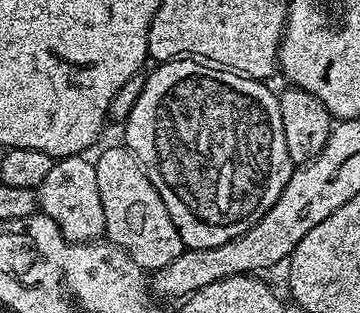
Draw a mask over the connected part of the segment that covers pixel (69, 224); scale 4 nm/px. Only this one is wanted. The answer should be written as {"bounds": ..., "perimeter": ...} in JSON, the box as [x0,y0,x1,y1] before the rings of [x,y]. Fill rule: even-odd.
{"bounds":[38,155,104,243],"perimeter":[[[71,155],[53,162],[46,181],[38,189],[38,207],[56,222],[71,243],[90,243],[104,235],[102,197],[98,197],[96,164],[84,155]]]}

